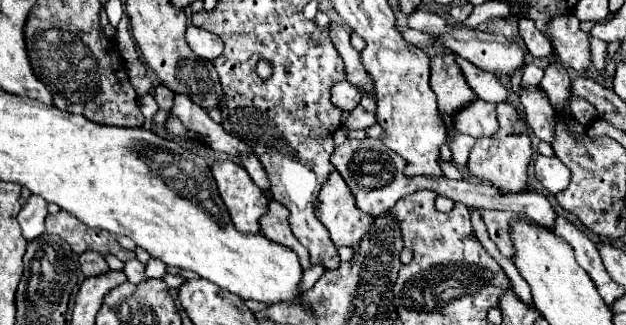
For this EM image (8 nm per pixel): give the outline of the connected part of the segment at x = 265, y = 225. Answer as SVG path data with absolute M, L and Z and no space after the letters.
M274 199L268 203L268 211L260 217L260 229L262 233L270 239L270 241L276 241L276 243L282 243L286 247L290 247L298 259L300 259L300 265L304 269L310 267L310 259L308 259L308 249L302 247L298 243L298 239L292 235L290 227L288 227L288 209L282 207L280 203L276 203Z

